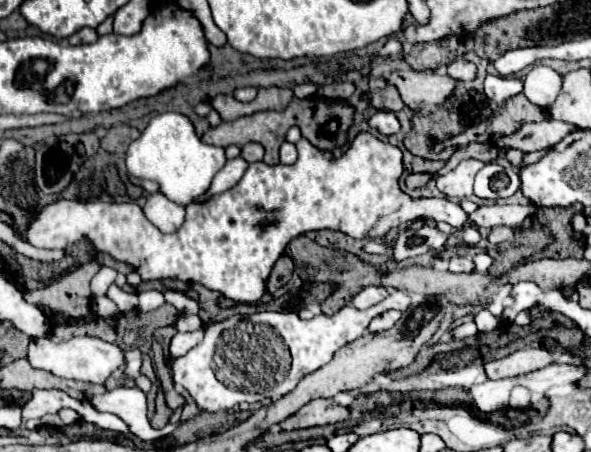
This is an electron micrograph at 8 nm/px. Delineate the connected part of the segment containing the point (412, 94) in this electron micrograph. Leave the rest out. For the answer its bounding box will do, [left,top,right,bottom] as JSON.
[388,68,456,110]

